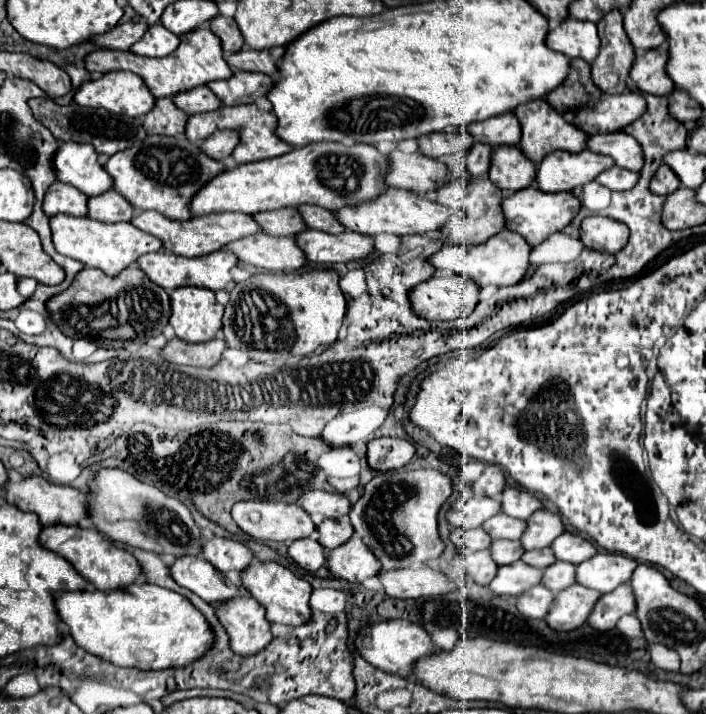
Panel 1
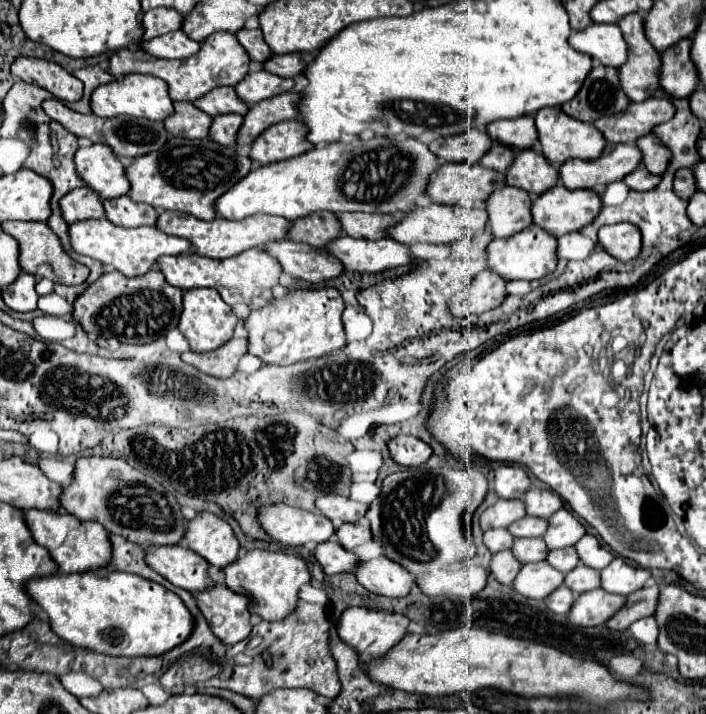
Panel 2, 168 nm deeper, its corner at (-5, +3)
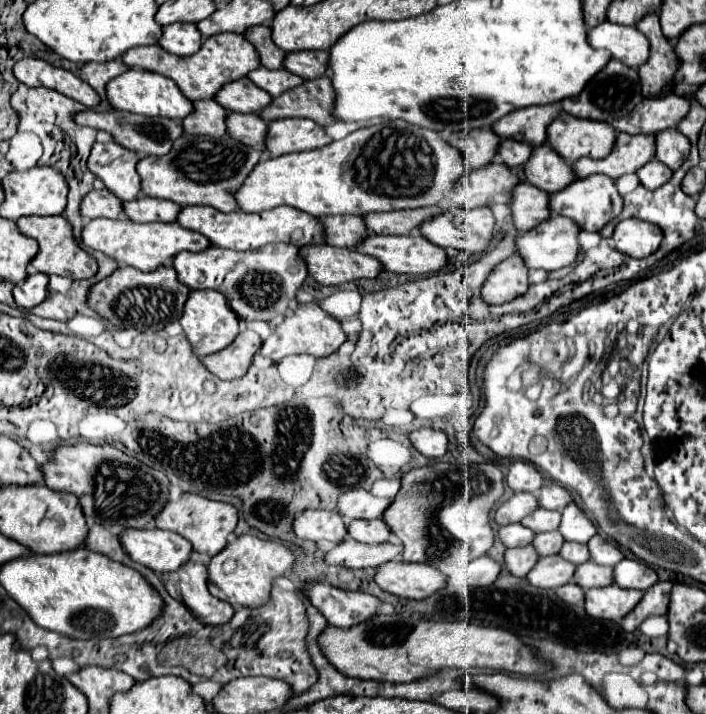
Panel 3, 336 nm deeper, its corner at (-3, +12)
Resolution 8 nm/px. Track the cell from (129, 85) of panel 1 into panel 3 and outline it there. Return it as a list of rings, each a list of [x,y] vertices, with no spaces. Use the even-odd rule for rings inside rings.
[[[127,70],[121,76],[113,78],[107,84],[107,98],[113,104],[115,110],[125,110],[133,114],[145,114],[145,116],[161,116],[171,120],[183,120],[193,112],[193,102],[179,92],[179,86],[161,74],[147,72],[147,70]]]

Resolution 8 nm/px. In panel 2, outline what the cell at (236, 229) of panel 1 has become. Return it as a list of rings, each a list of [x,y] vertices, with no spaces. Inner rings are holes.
[[[163,211],[159,215],[159,223],[157,229],[161,229],[167,235],[177,235],[187,239],[193,245],[193,251],[203,255],[203,257],[213,257],[213,259],[225,259],[231,255],[237,255],[245,249],[251,247],[261,247],[269,241],[277,241],[283,239],[287,235],[289,229],[289,221],[283,217],[275,217],[275,215],[251,215],[243,221],[229,221],[229,219],[213,219],[213,221],[201,221],[195,219],[193,215],[187,213],[179,213],[179,211]]]

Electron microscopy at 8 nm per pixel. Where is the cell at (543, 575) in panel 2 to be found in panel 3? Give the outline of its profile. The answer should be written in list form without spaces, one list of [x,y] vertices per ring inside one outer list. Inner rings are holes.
[[[545,556],[537,562],[533,572],[529,572],[527,580],[537,588],[559,588],[573,578],[575,564],[561,560],[561,556]]]

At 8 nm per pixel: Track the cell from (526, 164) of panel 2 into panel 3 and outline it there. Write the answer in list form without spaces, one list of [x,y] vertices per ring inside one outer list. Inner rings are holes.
[[[547,144],[533,148],[533,154],[525,164],[525,178],[547,194],[555,194],[575,180],[573,168]]]

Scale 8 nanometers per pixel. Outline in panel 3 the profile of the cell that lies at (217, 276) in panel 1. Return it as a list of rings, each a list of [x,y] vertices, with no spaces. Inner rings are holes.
[[[273,244],[273,250],[259,248],[259,250],[251,250],[251,252],[229,252],[225,248],[211,246],[205,252],[181,252],[173,260],[173,266],[179,274],[179,280],[187,288],[221,292],[227,298],[231,310],[239,316],[239,320],[245,320],[245,322],[253,322],[253,320],[275,322],[275,320],[281,320],[287,314],[291,314],[291,310],[297,304],[297,290],[303,286],[303,282],[309,274],[305,260],[301,260],[299,248],[293,244]]]

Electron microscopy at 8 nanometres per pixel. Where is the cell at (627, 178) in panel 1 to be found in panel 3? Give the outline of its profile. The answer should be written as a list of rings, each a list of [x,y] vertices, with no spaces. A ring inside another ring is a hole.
[[[651,160],[637,170],[637,176],[645,188],[657,190],[661,188],[661,184],[669,182],[669,176],[673,176],[673,170],[665,168],[665,164],[661,164],[659,160]]]

